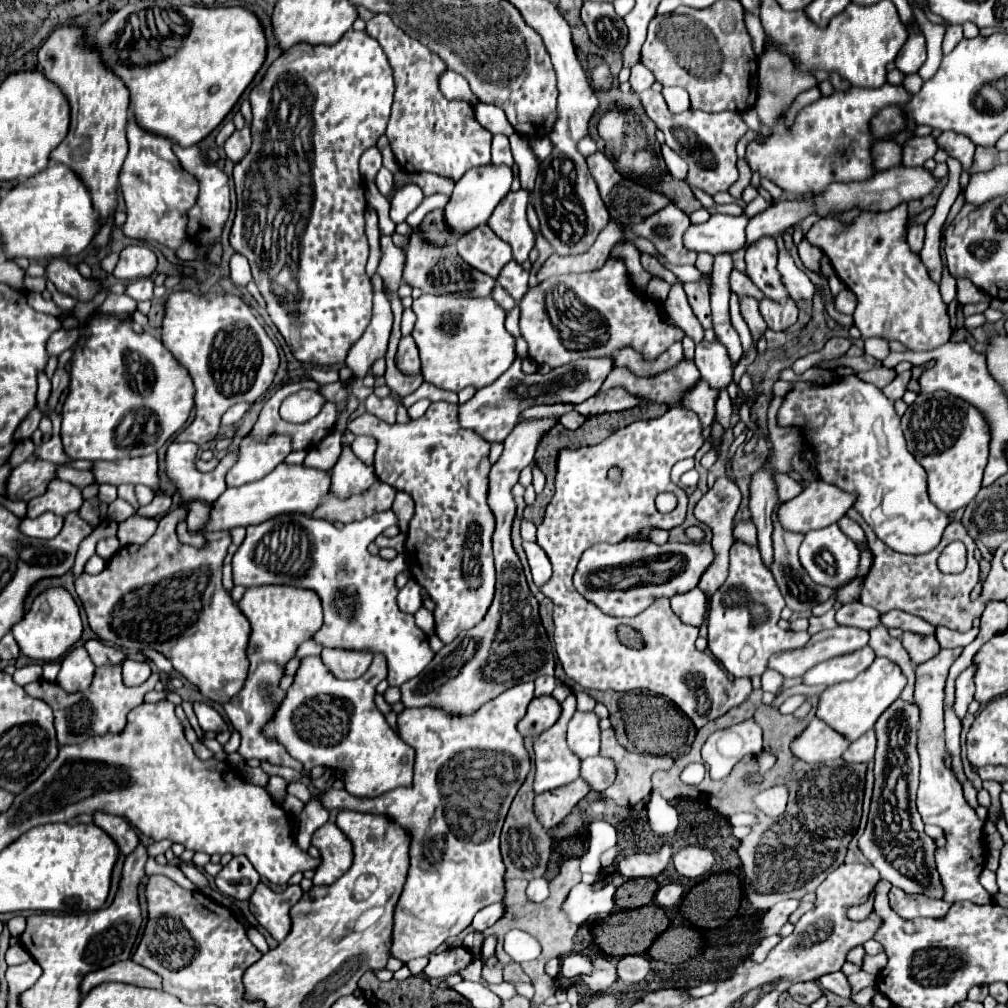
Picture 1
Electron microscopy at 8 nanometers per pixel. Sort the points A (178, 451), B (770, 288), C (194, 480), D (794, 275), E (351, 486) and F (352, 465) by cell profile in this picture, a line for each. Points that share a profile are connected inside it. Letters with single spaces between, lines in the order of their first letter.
A C
B
D
E F

